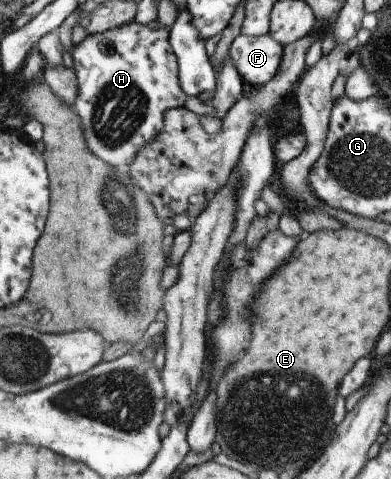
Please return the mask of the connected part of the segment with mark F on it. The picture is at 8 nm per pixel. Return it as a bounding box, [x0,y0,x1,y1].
[228,34,283,88]

